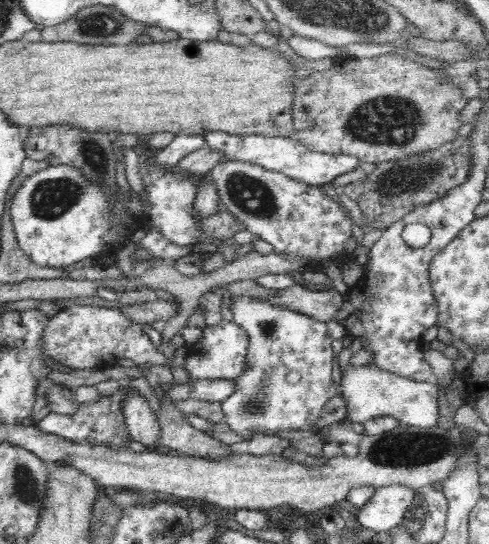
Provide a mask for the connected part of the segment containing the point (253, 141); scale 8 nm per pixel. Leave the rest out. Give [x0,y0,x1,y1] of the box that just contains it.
[204,130,362,186]

